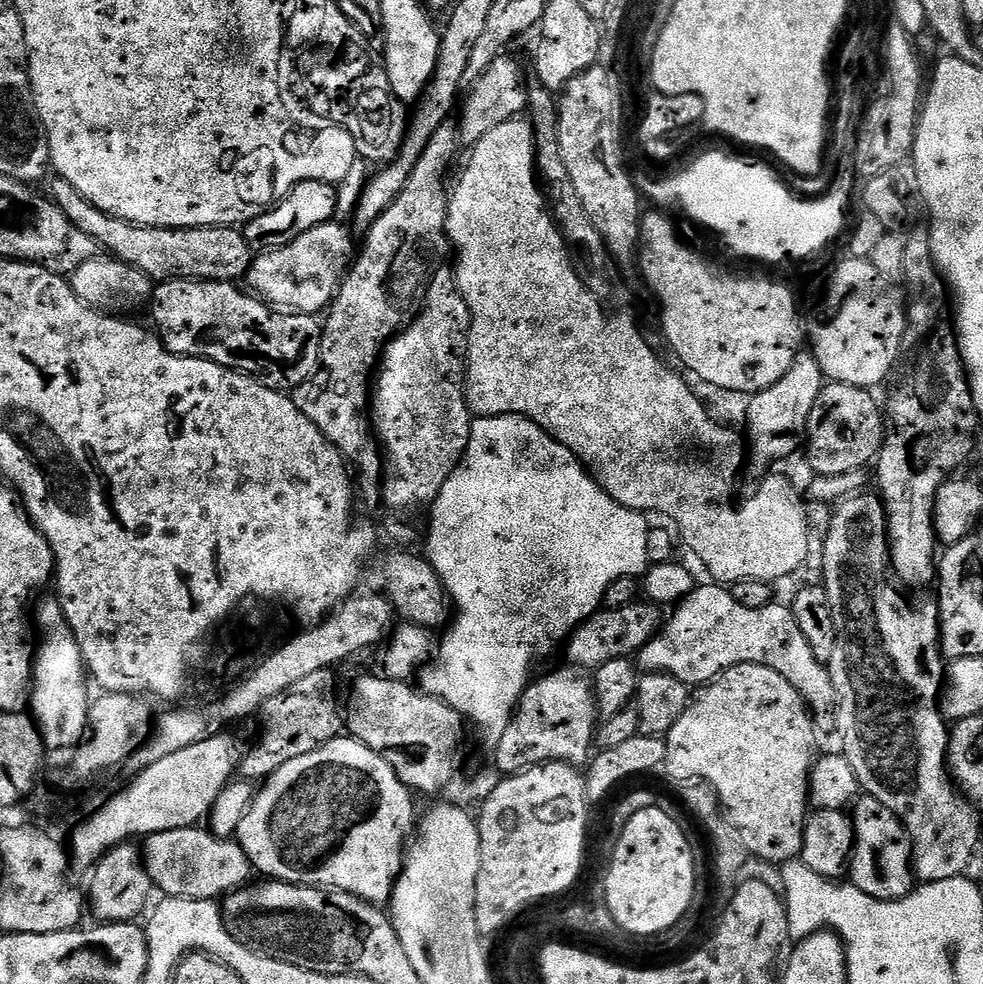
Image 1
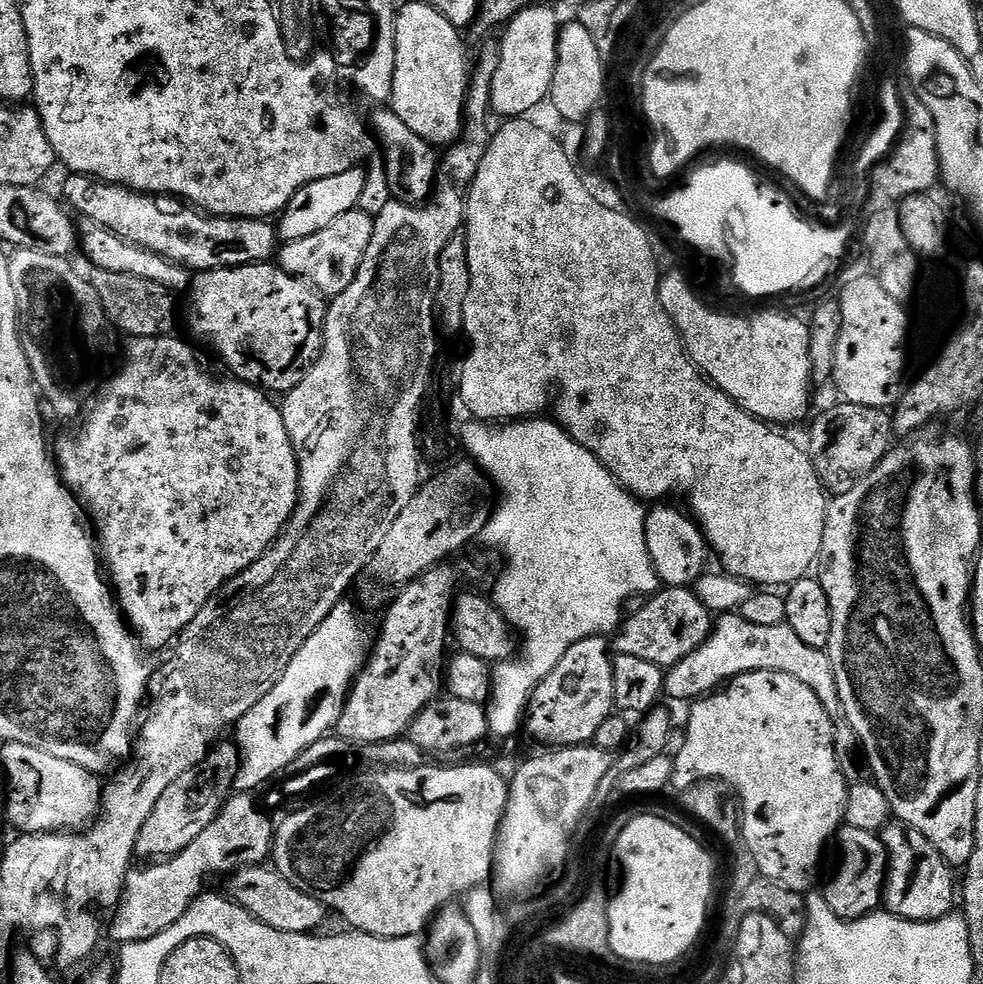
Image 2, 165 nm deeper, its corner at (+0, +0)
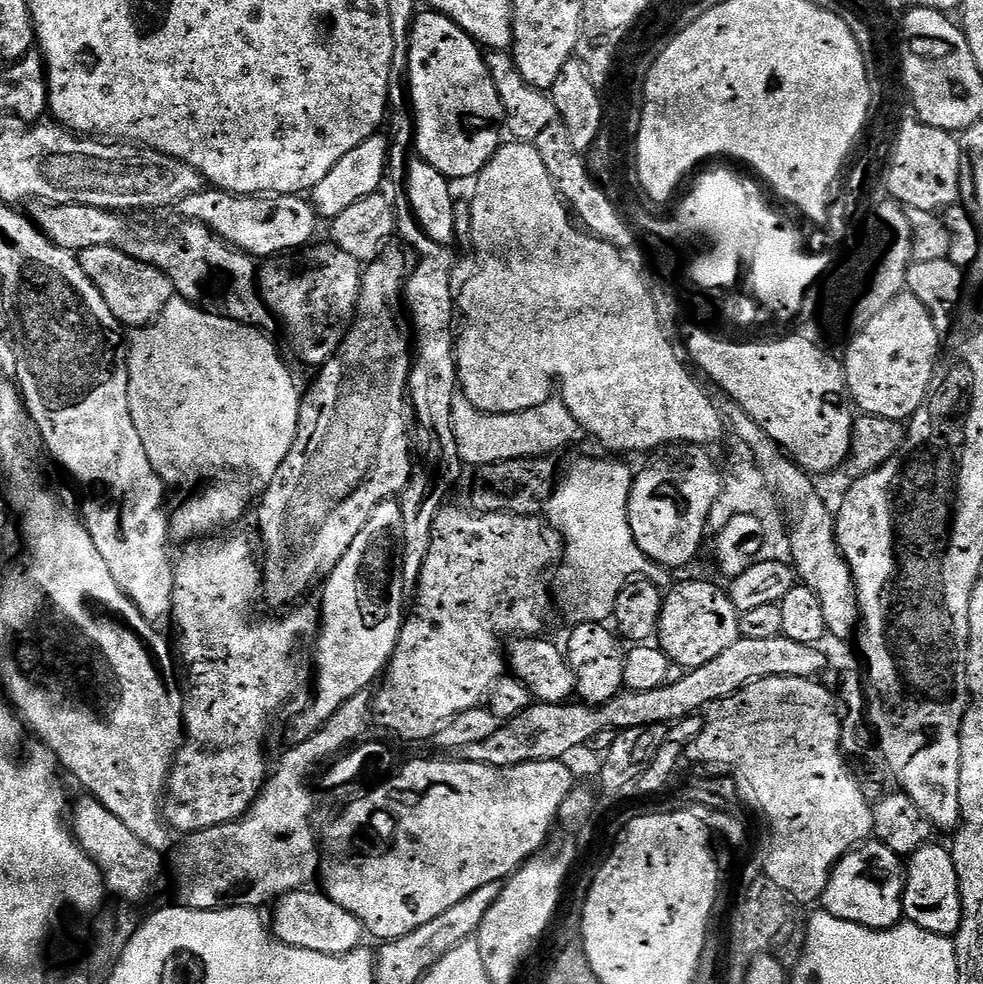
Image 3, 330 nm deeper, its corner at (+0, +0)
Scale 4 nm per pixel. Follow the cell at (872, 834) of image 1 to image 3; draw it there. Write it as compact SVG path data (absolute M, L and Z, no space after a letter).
M929 842L906 860L904 878L904 914L909 924L916 924L930 934L955 937L962 922L962 898L958 886L958 870L947 847Z

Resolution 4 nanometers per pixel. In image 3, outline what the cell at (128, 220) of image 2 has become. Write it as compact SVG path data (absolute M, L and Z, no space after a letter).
M208 186L180 201L178 211L185 216L185 221L206 226L215 236L221 236L233 248L241 248L253 258L276 258L311 245L318 225L315 208L300 194L238 196L234 192L222 192Z

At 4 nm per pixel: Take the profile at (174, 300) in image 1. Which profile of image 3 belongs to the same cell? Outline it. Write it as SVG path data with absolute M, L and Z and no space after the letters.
M313 247L308 250L313 252L305 251L293 255L291 259L269 259L265 263L268 265L265 268L263 265L258 272L260 297L275 315L277 312L284 319L285 326L296 335L297 342L304 347L305 362L315 366L322 366L339 352L356 315L356 300L360 297L361 261L346 254L346 250L327 247Z

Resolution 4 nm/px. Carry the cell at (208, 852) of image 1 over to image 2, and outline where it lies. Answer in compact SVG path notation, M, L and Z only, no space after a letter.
M248 865L239 868L229 877L227 895L243 906L248 913L268 926L284 933L311 933L328 915L327 907L312 895L291 886L276 869L263 865Z

